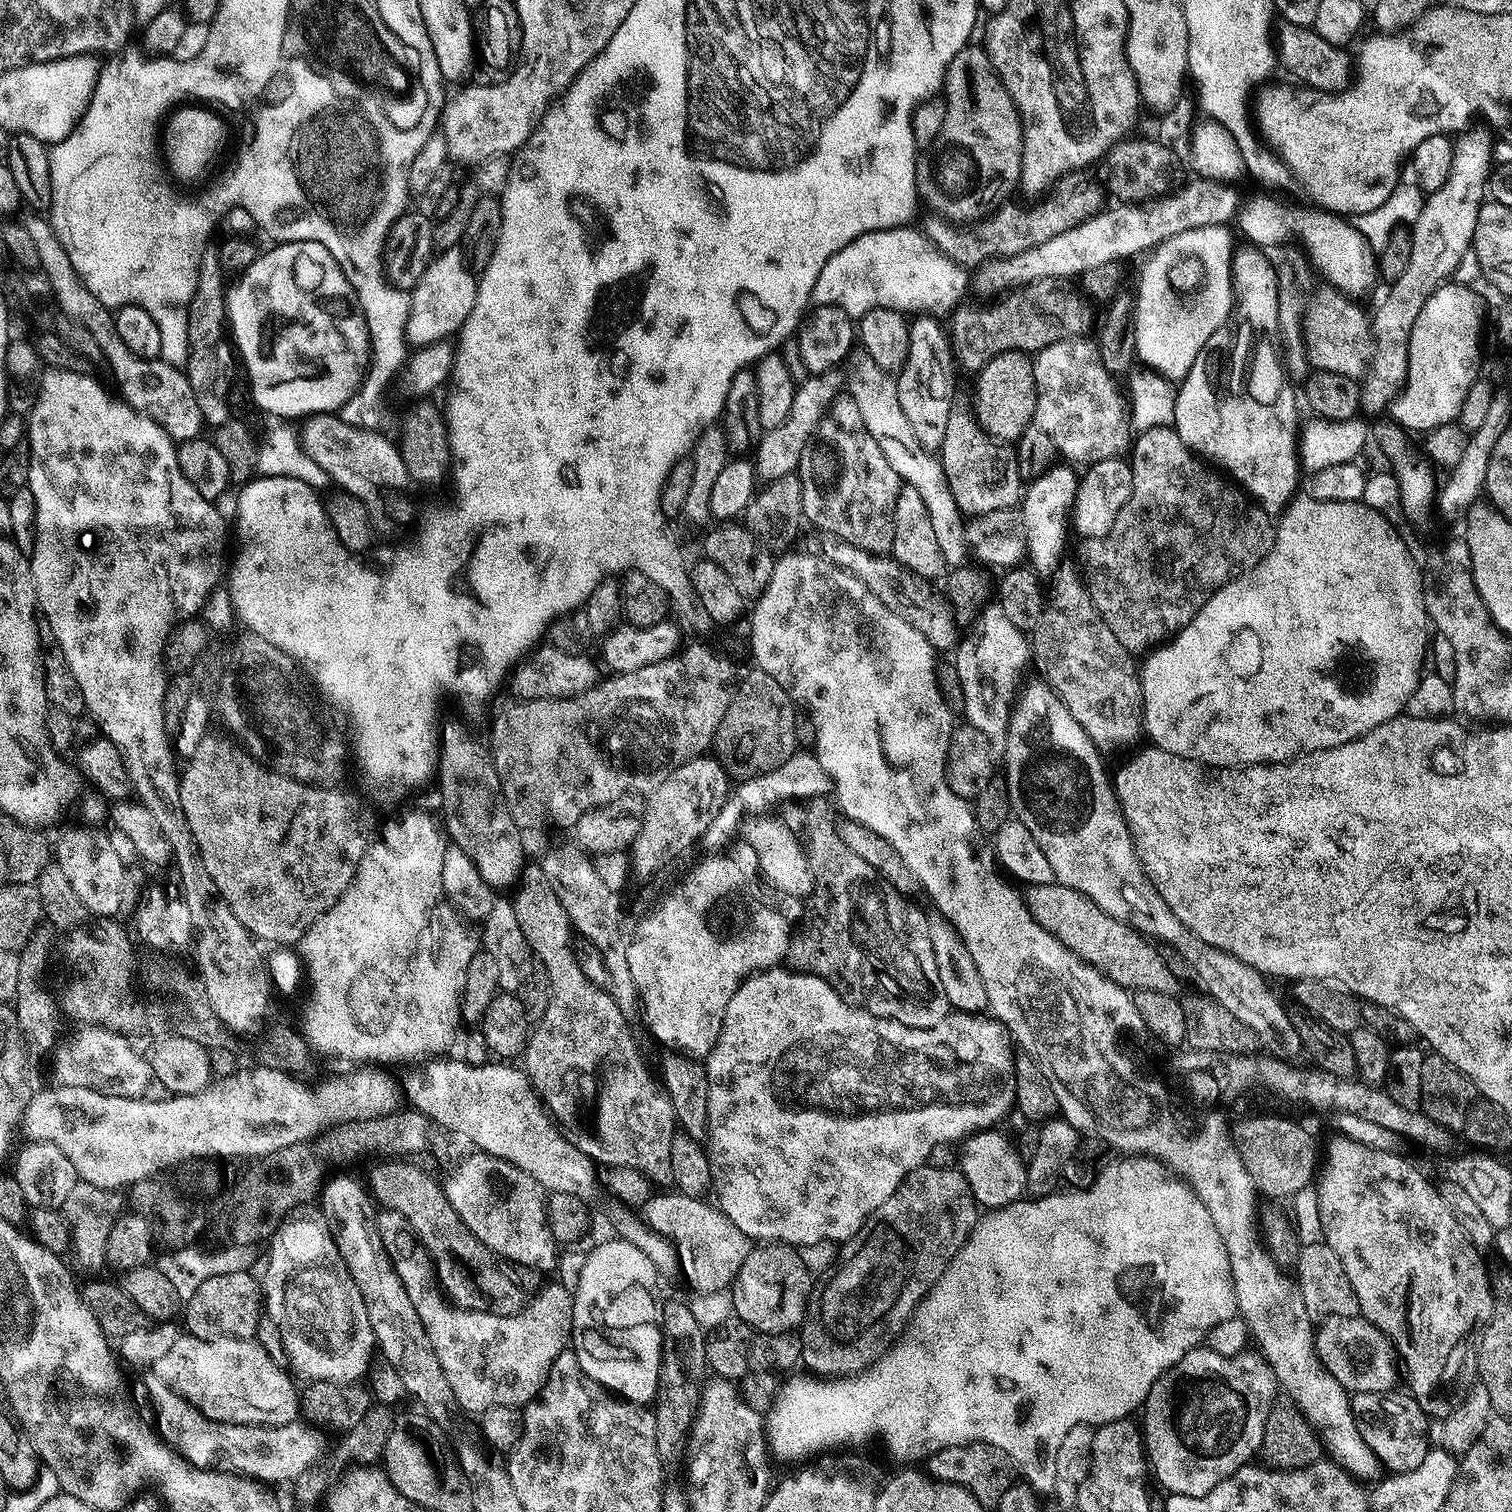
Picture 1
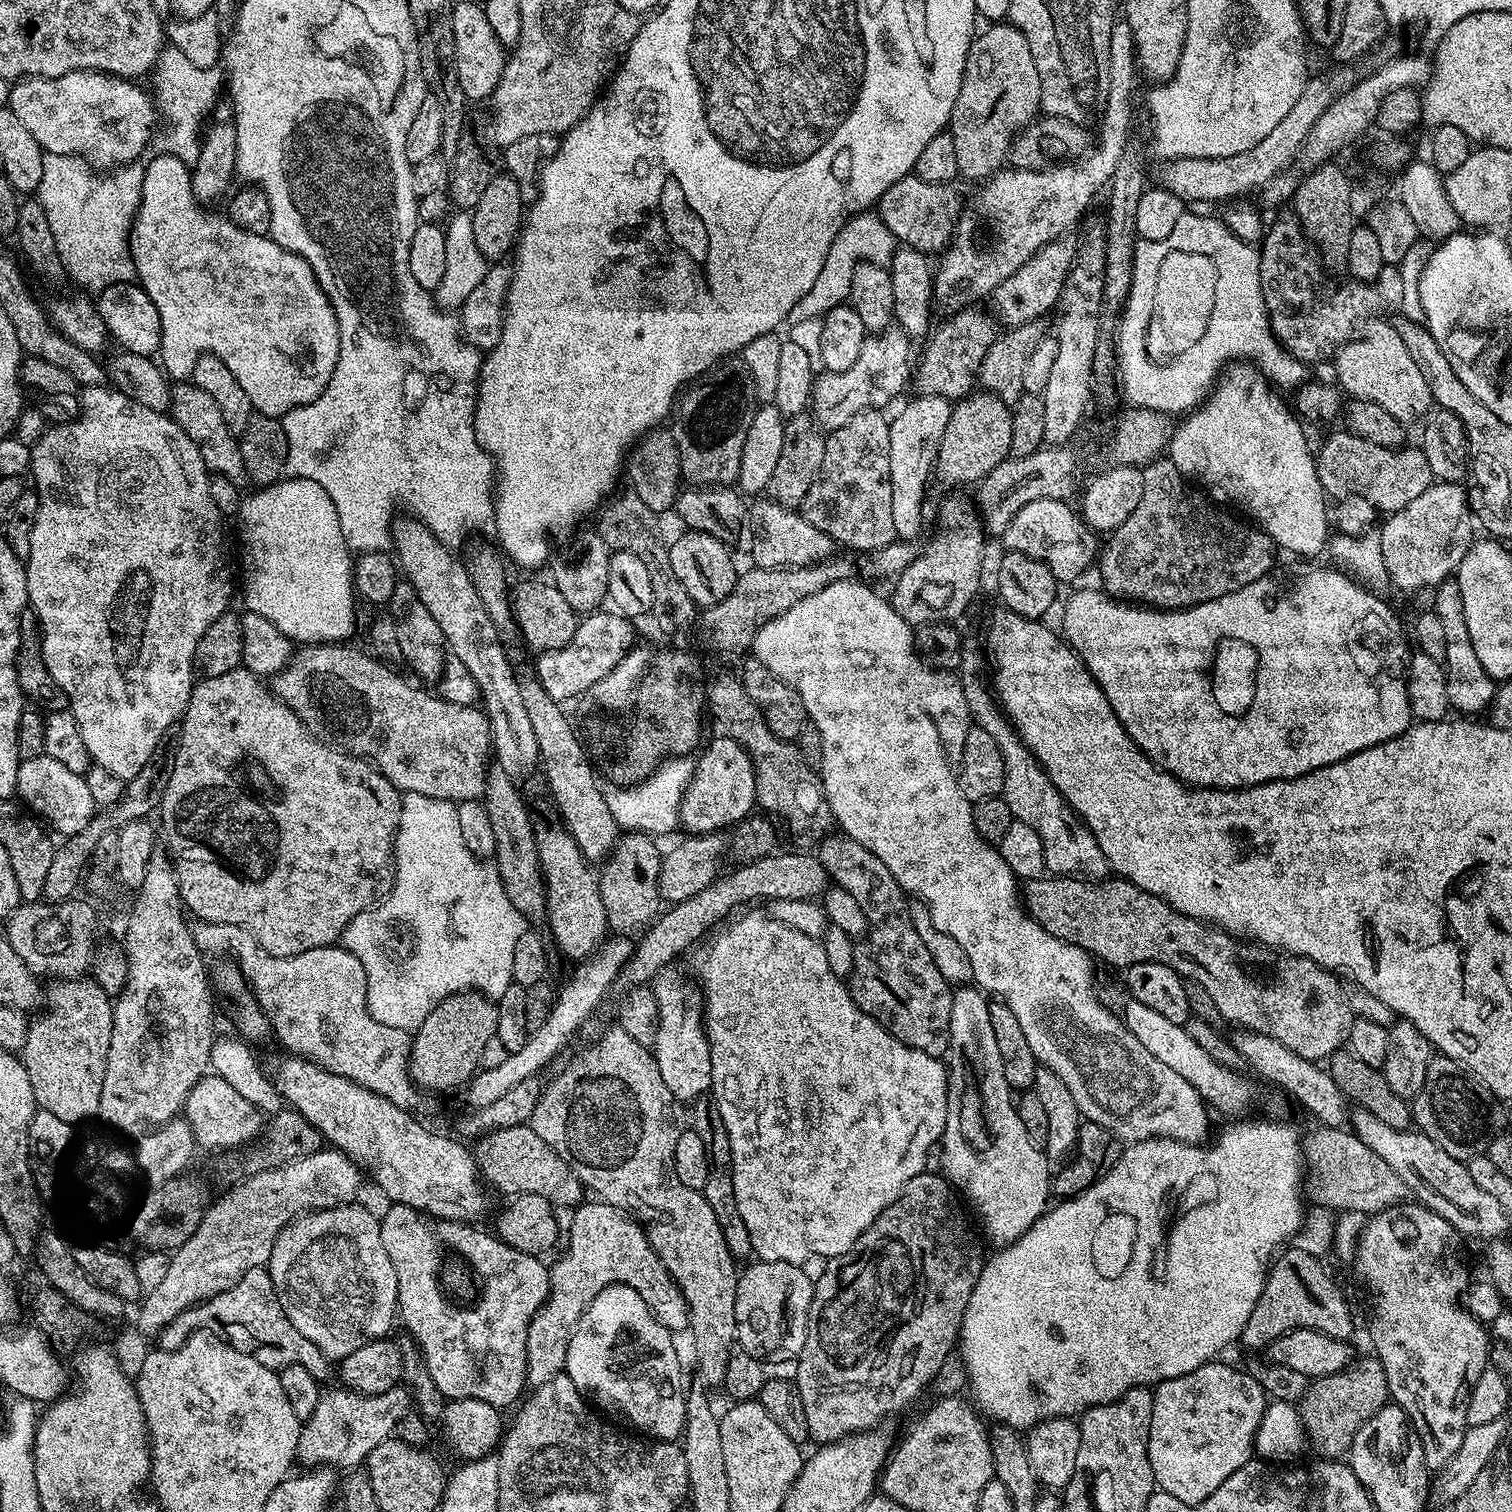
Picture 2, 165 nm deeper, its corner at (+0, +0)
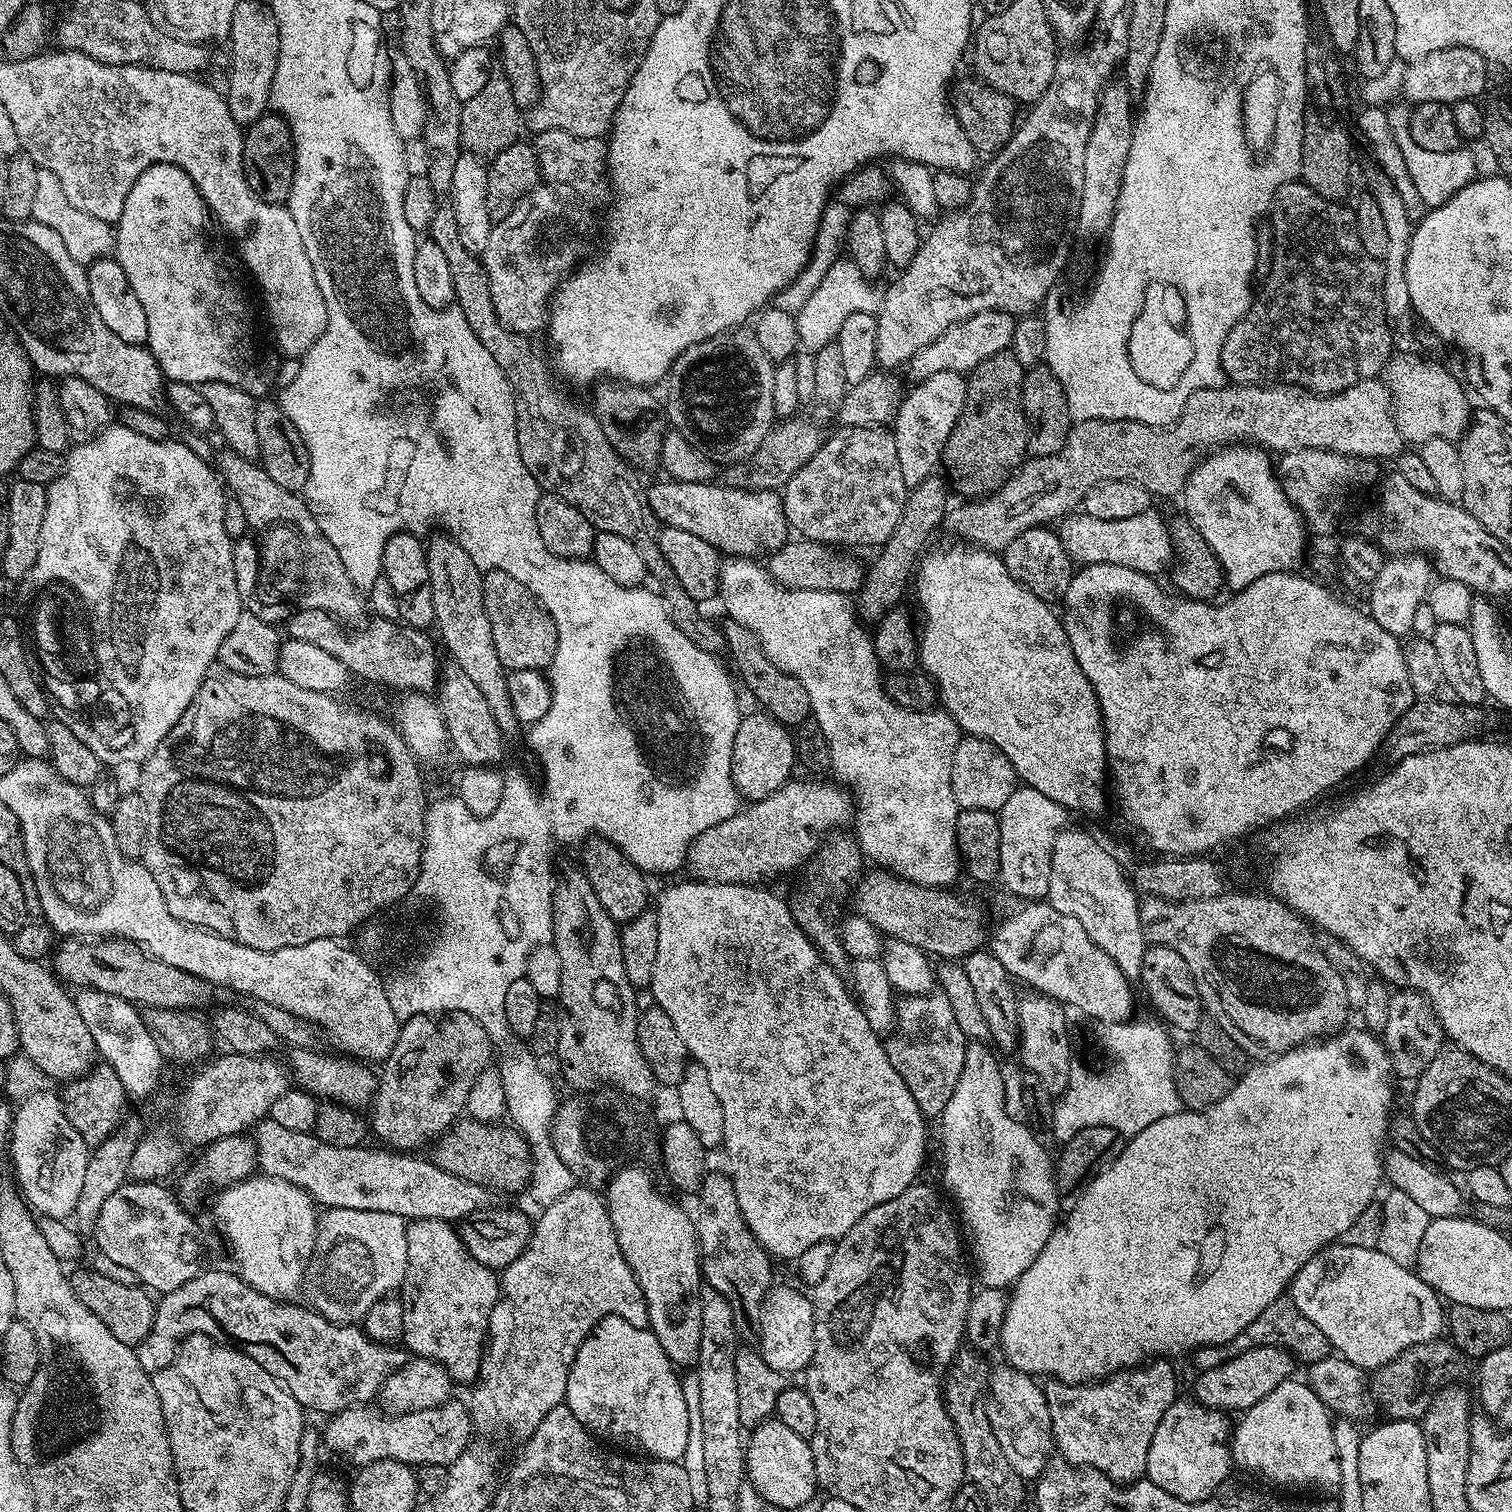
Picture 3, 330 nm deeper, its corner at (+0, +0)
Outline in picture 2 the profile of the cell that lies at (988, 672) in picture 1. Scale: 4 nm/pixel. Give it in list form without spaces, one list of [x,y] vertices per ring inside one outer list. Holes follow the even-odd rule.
[[[970,646],[965,647],[961,654],[961,662],[958,669],[958,679],[960,681],[960,685],[964,687],[964,693],[966,694],[966,706],[968,707],[968,714],[971,720],[971,723],[975,725],[975,727],[981,728],[982,730],[986,730],[986,734],[990,734],[990,738],[994,738],[994,742],[998,742],[998,750],[1002,750],[1002,762],[1004,763],[1004,791],[1002,793],[1004,797],[1004,801],[1006,802],[1006,806],[1010,806],[1010,814],[1012,815],[1013,820],[1021,820],[1023,824],[1026,826],[1030,826],[1030,830],[1034,830],[1034,834],[1038,834],[1038,838],[1042,838],[1042,854],[1044,855],[1044,867],[1047,869],[1049,873],[1055,874],[1057,876],[1071,876],[1071,877],[1080,877],[1080,878],[1104,878],[1109,875],[1110,869],[1108,866],[1108,859],[1102,854],[1102,850],[1099,846],[1096,845],[1096,839],[1094,838],[1094,834],[1090,831],[1087,826],[1081,821],[1080,817],[1076,815],[1075,812],[1069,808],[1066,801],[1064,801],[1064,795],[1060,793],[1059,790],[1054,786],[1054,782],[1050,782],[1050,778],[1046,774],[1046,770],[1040,765],[1039,762],[1034,758],[1034,754],[1030,751],[1025,744],[1023,744],[1020,740],[1020,735],[1016,733],[1016,729],[1013,728],[1012,723],[1008,720],[1007,716],[1004,714],[1004,709],[1000,707],[993,689],[990,687],[989,681],[986,679],[986,672],[984,676],[984,664],[986,668],[986,660],[983,655],[980,656],[975,652],[974,649],[970,648]]]

